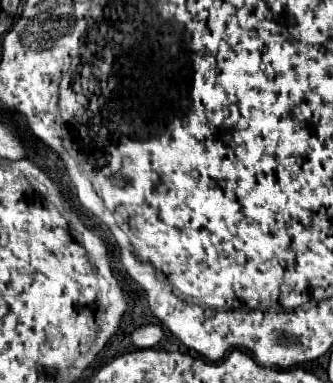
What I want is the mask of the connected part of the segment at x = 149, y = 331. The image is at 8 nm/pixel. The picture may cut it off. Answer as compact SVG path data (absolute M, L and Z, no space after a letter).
M141 325L131 333L131 343L137 349L149 349L149 347L155 347L161 341L161 337L163 337L163 331L159 325Z

